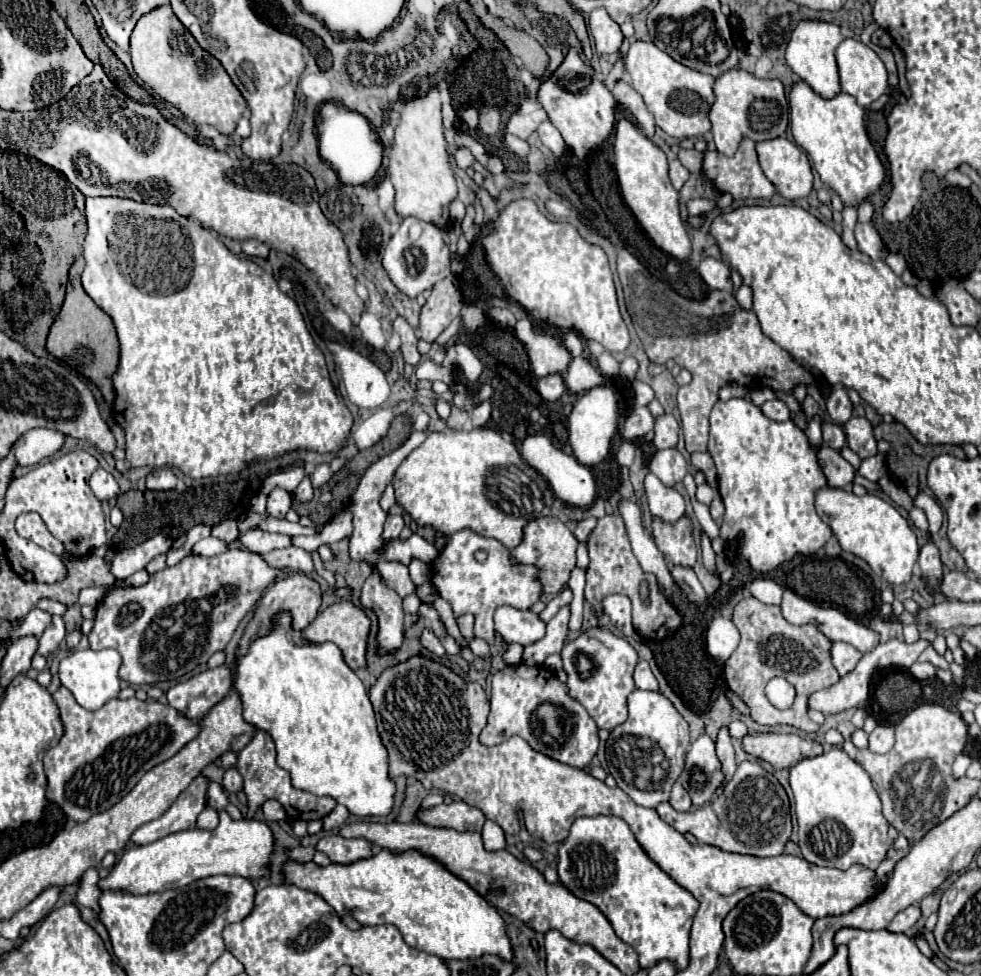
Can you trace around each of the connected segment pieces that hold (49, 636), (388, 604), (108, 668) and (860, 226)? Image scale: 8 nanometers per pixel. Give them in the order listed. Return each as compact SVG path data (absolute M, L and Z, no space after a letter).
M54 615L54 617L52 617L52 625L50 625L50 627L42 633L42 637L40 637L38 653L44 655L44 657L50 655L64 637L66 637L66 625L64 625L64 621L62 621L60 615Z
M370 575L360 593L362 607L370 607L378 615L378 647L380 653L396 651L402 643L404 613L402 599L390 587L384 585L380 575Z
M78 649L60 661L58 675L60 675L60 683L74 695L78 705L82 705L88 711L94 711L100 709L106 701L118 697L120 693L118 667L120 667L120 657L118 651L114 649L102 649L102 651Z
M856 223L854 227L854 235L858 241L858 249L866 255L870 255L872 259L884 259L886 257L886 247L878 235L878 231L874 229L872 223Z

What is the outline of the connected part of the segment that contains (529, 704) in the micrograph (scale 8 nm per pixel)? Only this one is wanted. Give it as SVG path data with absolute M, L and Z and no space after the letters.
M506 665L492 677L490 715L480 733L482 745L500 745L512 735L520 735L534 751L540 751L560 763L586 767L598 749L598 727L586 709L568 697L566 685L560 683L546 667Z

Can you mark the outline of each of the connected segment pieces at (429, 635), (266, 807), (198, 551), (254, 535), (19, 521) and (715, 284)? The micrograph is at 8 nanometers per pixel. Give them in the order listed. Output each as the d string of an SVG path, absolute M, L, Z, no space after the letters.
M424 629L424 633L422 633L422 637L420 637L420 641L422 641L422 645L428 649L428 651L432 651L434 655L438 655L438 657L442 657L446 651L444 651L444 647L442 647L442 643L440 643L440 639L434 635L434 631L432 629Z
M268 799L268 801L262 805L262 811L264 811L266 821L282 821L282 819L286 819L286 813L284 813L282 805L280 805L276 799Z
M206 537L202 541L198 541L194 545L194 555L204 555L204 557L214 557L218 553L224 553L226 551L226 543L220 541L220 539L214 539L214 537Z
M248 531L248 533L240 533L242 543L254 551L254 553L268 553L274 549L284 549L290 545L290 537L288 535L278 535L278 533L268 533L268 531Z
M38 513L21 514L16 519L15 527L21 537L32 539L38 545L44 545L44 549L48 545L48 551L52 551L52 553L56 553L60 557L66 555L66 547L56 537L50 537L50 531L46 529L46 525L42 523L42 519Z
M704 257L698 265L698 273L704 279L704 283L710 289L720 291L732 291L732 279L730 279L730 267L714 257Z

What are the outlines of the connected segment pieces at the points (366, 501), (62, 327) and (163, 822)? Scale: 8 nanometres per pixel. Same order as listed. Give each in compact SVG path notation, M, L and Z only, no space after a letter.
M412 431L404 445L400 445L400 447L394 449L392 453L384 455L382 459L378 459L374 465L370 465L370 467L366 469L366 473L362 475L362 481L360 481L354 497L352 497L352 503L354 503L354 505L350 505L350 509L352 509L352 513L354 513L354 533L352 533L350 543L372 543L372 541L366 541L366 539L370 539L370 537L380 537L380 535L382 535L382 525L384 525L384 521L386 521L386 513L384 513L382 507L378 505L378 499L380 499L384 487L392 481L398 465L400 465L400 463L412 453L412 449L416 449L426 437L428 437L428 431Z
M78 257L70 269L70 281L66 287L66 299L60 309L60 315L50 327L46 349L56 359L70 357L70 365L88 377L104 395L106 403L112 405L114 401L114 387L112 387L112 373L118 367L118 337L112 319L90 299L80 283L80 273L84 269L84 257Z
M200 773L186 791L178 795L178 799L168 807L168 811L136 829L130 837L134 845L148 845L156 839L162 839L170 833L184 831L184 829L196 829L196 817L206 809L206 793L208 793L210 781Z

